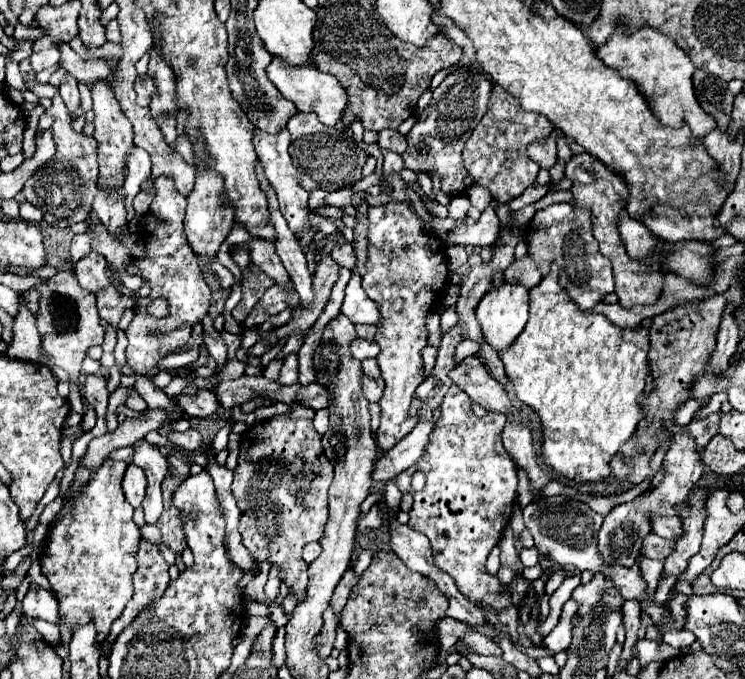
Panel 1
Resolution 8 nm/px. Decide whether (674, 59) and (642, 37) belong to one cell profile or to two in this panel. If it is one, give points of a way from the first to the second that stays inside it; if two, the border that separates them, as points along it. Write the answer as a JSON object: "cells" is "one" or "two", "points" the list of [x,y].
{"cells":"one","points":[[659,43]]}

